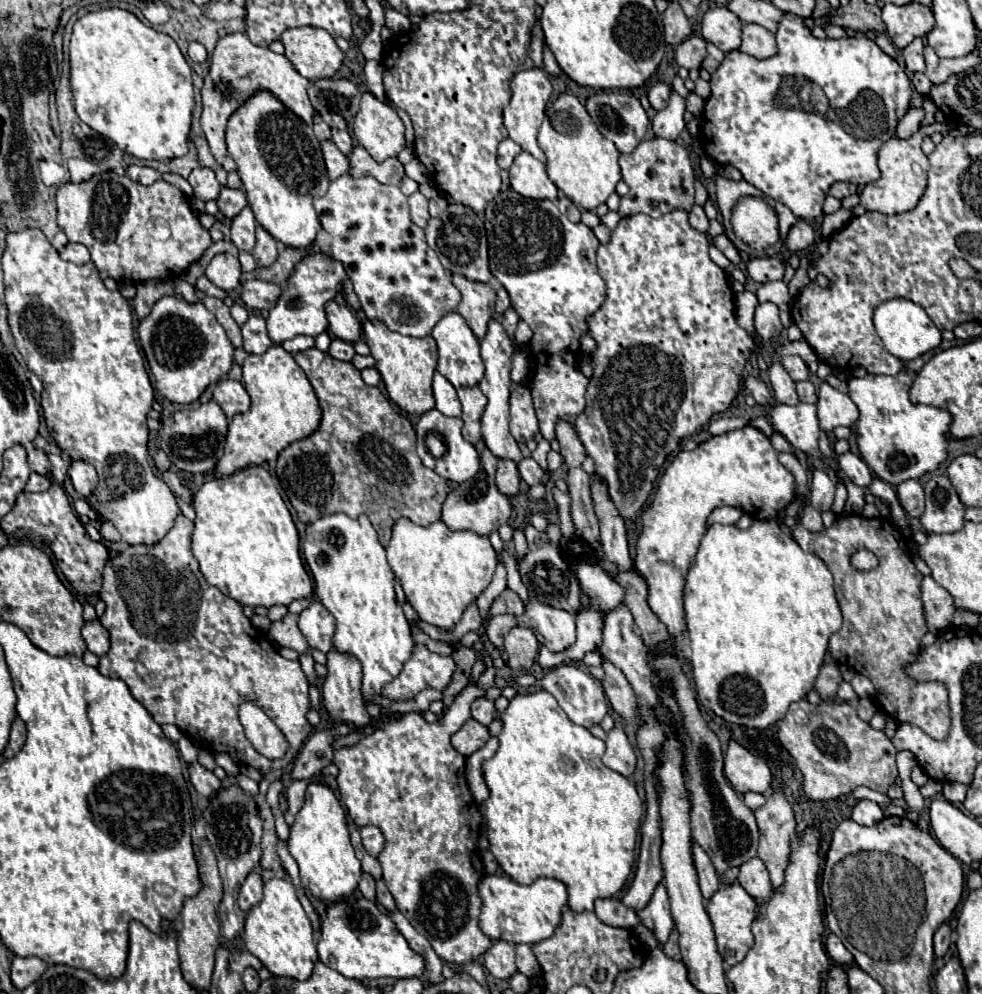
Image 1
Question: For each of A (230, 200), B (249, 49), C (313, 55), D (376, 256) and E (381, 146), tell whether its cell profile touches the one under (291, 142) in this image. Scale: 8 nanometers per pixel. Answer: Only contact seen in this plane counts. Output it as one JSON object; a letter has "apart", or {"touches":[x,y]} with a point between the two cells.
{"A":{"touches":[246,195]},"B":{"touches":[245,103]},"C":"apart","D":{"touches":[314,206]},"E":"apart"}

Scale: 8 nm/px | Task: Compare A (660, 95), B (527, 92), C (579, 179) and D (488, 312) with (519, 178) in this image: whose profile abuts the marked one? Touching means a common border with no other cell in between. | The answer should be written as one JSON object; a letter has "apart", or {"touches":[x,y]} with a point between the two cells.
{"A":"apart","B":{"touches":[534,156]},"C":{"touches":[551,179]},"D":"apart"}

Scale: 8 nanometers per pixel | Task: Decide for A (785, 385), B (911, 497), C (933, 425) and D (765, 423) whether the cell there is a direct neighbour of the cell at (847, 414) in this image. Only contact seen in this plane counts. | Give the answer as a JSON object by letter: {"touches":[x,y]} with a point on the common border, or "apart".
{"A":"apart","B":"apart","C":{"touches":[856,407]},"D":{"touches":[817,418]}}

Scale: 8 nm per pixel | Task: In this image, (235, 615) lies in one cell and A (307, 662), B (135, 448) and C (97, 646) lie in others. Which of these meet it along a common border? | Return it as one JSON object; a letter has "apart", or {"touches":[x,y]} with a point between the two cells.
{"A":{"touches":[303,672]},"B":{"touches":[160,540]},"C":{"touches":[108,636]}}

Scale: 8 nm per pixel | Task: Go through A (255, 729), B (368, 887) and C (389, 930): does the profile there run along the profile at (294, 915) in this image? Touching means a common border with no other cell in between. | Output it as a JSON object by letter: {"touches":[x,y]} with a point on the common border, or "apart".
{"A":"apart","B":"apart","C":{"touches":[317,948]}}

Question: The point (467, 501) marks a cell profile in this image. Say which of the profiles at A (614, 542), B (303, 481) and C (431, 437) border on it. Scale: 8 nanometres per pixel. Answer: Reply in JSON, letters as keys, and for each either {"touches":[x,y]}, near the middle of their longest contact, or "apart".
{"A":"apart","B":{"touches":[442,503]},"C":{"touches":[469,479]}}

